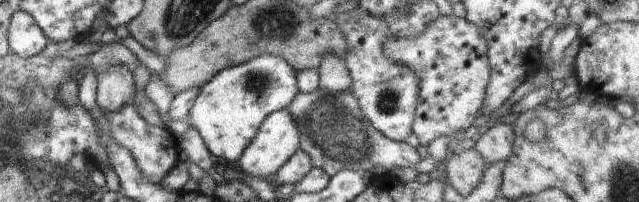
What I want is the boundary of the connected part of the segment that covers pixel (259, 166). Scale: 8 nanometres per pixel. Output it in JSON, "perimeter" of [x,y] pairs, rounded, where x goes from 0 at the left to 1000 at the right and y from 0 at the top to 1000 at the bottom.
{"perimeter":[[[444,535],[426,554],[410,604],[399,683],[374,782],[377,851],[408,886],[430,861],[465,752],[468,703],[471,703],[468,639],[462,624],[462,604],[459,604],[459,584],[452,564],[452,540]]]}

